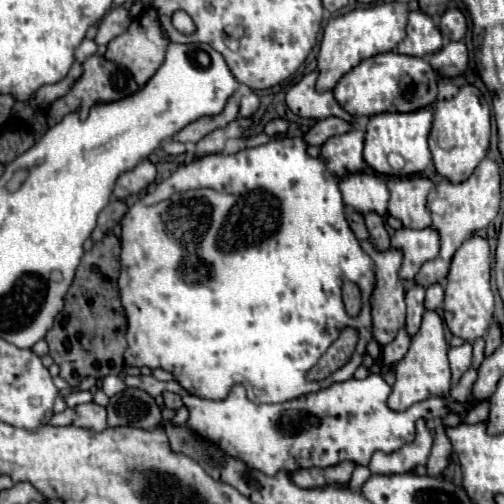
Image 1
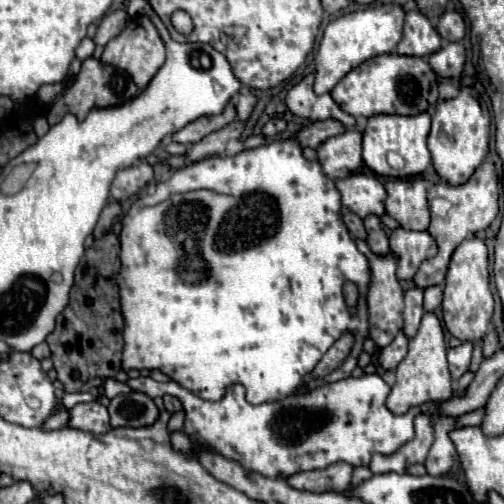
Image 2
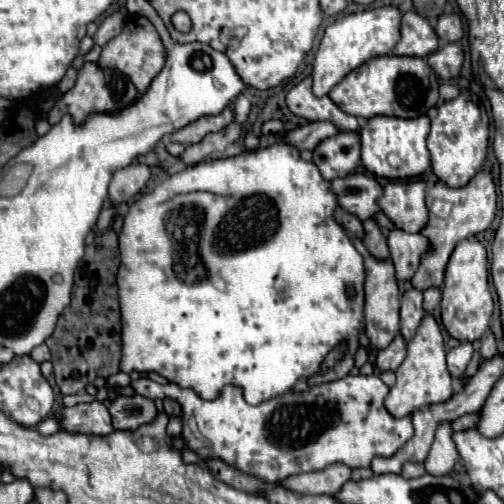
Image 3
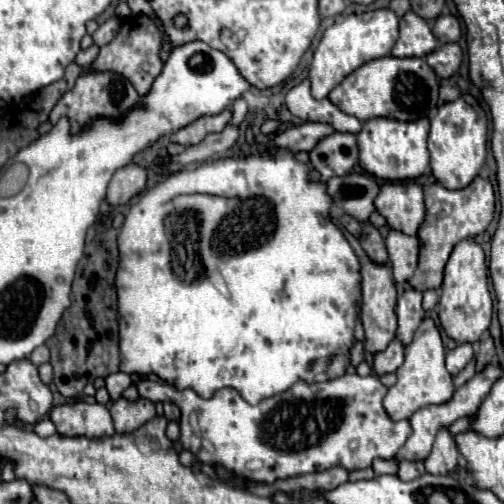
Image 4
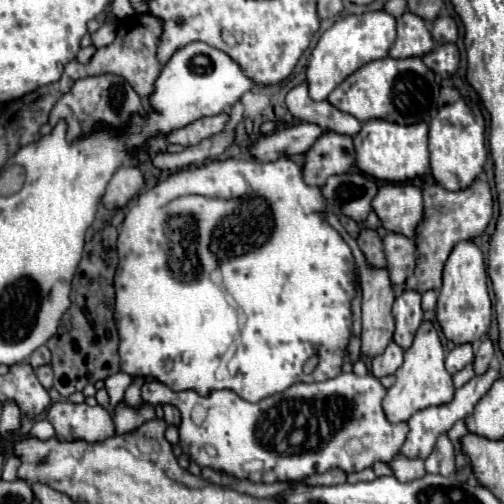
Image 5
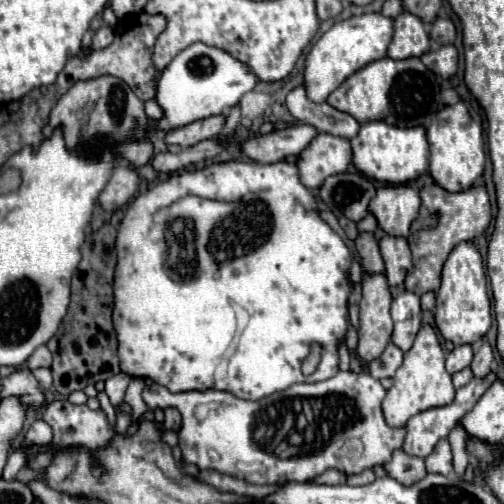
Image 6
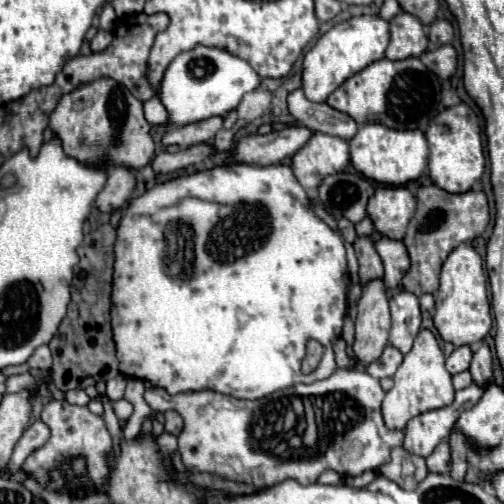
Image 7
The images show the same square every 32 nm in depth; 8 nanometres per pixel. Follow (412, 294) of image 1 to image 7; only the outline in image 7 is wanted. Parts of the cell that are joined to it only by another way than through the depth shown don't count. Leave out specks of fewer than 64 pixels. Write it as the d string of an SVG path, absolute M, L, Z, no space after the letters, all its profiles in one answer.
M398 292L390 298L392 326L390 326L390 344L402 354L408 354L416 334L420 332L420 308L418 298L410 292Z

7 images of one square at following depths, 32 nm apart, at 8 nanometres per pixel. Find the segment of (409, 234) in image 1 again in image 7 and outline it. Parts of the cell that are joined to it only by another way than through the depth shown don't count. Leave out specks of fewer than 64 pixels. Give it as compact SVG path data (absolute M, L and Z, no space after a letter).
M382 238L376 242L376 252L380 254L382 264L384 264L382 282L388 290L394 290L400 284L404 272L408 270L408 264L410 264L408 252L402 242L388 240L388 238Z

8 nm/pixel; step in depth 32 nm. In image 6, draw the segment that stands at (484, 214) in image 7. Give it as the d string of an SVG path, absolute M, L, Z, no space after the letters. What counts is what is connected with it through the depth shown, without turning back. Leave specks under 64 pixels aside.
M438 184L426 186L420 190L420 212L416 220L410 226L408 234L408 244L412 250L412 260L414 260L414 270L406 276L404 286L406 290L422 296L426 292L436 292L440 288L440 272L442 264L452 252L452 248L464 240L472 240L480 236L488 224L490 224L490 198L488 192L478 186L470 188L466 192L446 192Z

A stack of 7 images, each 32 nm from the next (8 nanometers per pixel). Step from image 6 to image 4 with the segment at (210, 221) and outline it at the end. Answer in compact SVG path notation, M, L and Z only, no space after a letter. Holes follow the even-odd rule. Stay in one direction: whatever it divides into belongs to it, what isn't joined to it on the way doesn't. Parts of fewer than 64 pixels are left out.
M276 148L272 152L252 154L248 158L210 160L194 170L174 172L152 190L146 190L144 194L140 194L140 204L130 206L130 212L126 214L126 220L118 234L120 266L116 272L116 294L118 294L118 314L120 314L118 326L120 326L120 370L122 372L138 374L138 376L156 374L166 384L178 390L192 388L196 390L198 396L204 396L204 398L228 386L228 388L234 388L250 404L258 404L264 398L280 394L288 390L292 384L296 384L298 380L312 384L312 382L332 380L344 374L344 368L348 364L348 350L354 342L356 302L360 300L360 266L350 244L328 218L330 200L328 200L328 194L324 192L324 184L318 182L318 174L314 174L314 182L308 182L308 166L296 162L292 152ZM182 194L188 194L188 196L182 196ZM200 194L210 194L210 196L200 196ZM220 196L240 198L240 200L220 200ZM140 204L152 210L144 210ZM160 204L164 204L164 208L158 208ZM310 362L316 362L314 368L308 368Z

